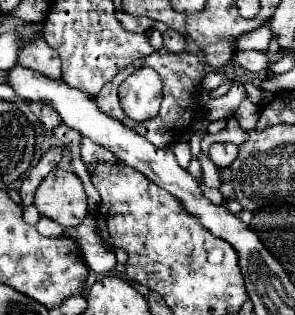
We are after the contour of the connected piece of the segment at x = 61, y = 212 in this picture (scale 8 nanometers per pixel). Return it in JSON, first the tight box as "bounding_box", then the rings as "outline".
{"bounding_box":[34,168,88,226],"outline":[[[56,168],[38,186],[34,206],[40,216],[46,216],[60,226],[78,226],[88,214],[86,194],[80,178],[70,172]]]}

